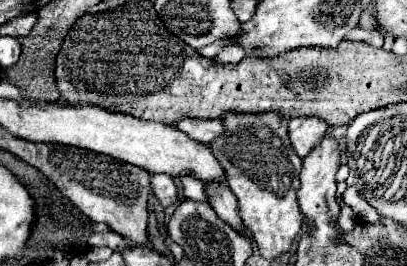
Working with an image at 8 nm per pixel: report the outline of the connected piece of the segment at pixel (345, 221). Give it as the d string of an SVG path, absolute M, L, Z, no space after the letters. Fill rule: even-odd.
M339 201L339 205L341 205L341 213L339 213L339 227L341 227L343 231L351 231L351 229L353 229L353 223L357 221L357 217L353 215L353 211L351 211L345 203L341 203L341 201Z

